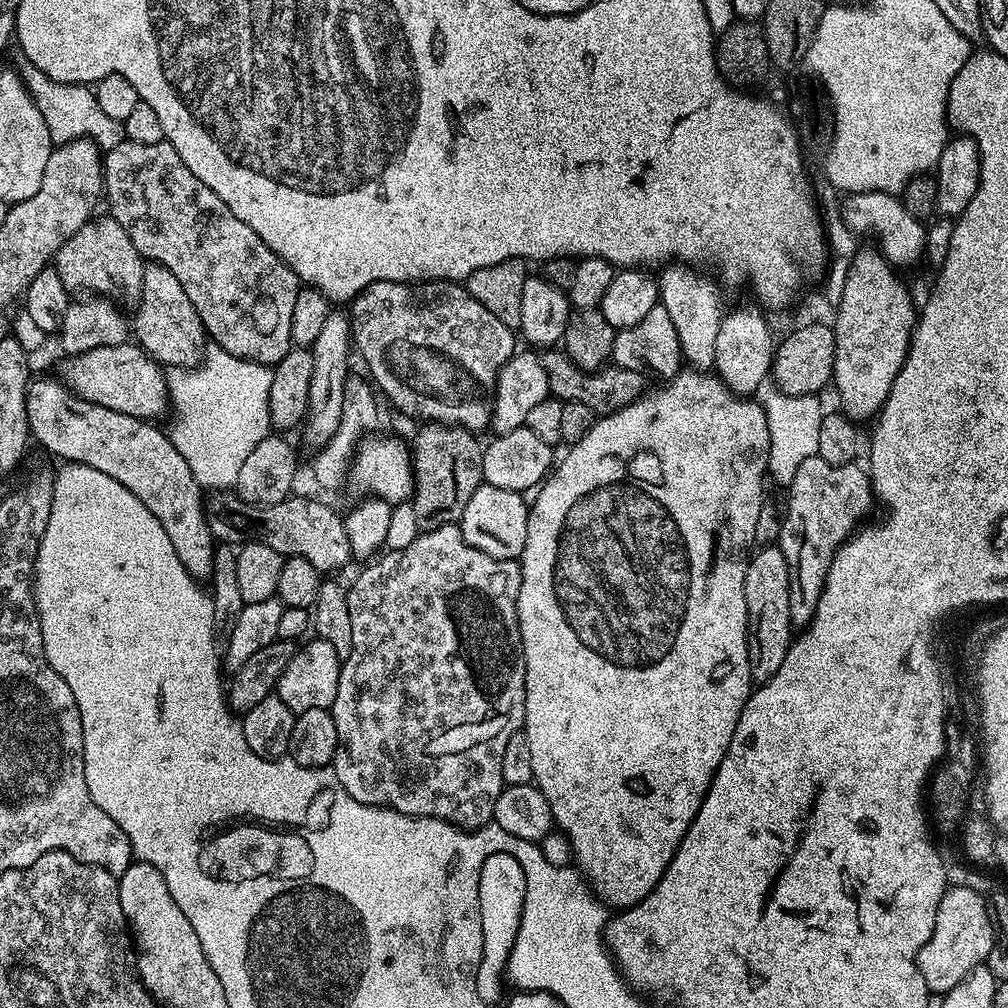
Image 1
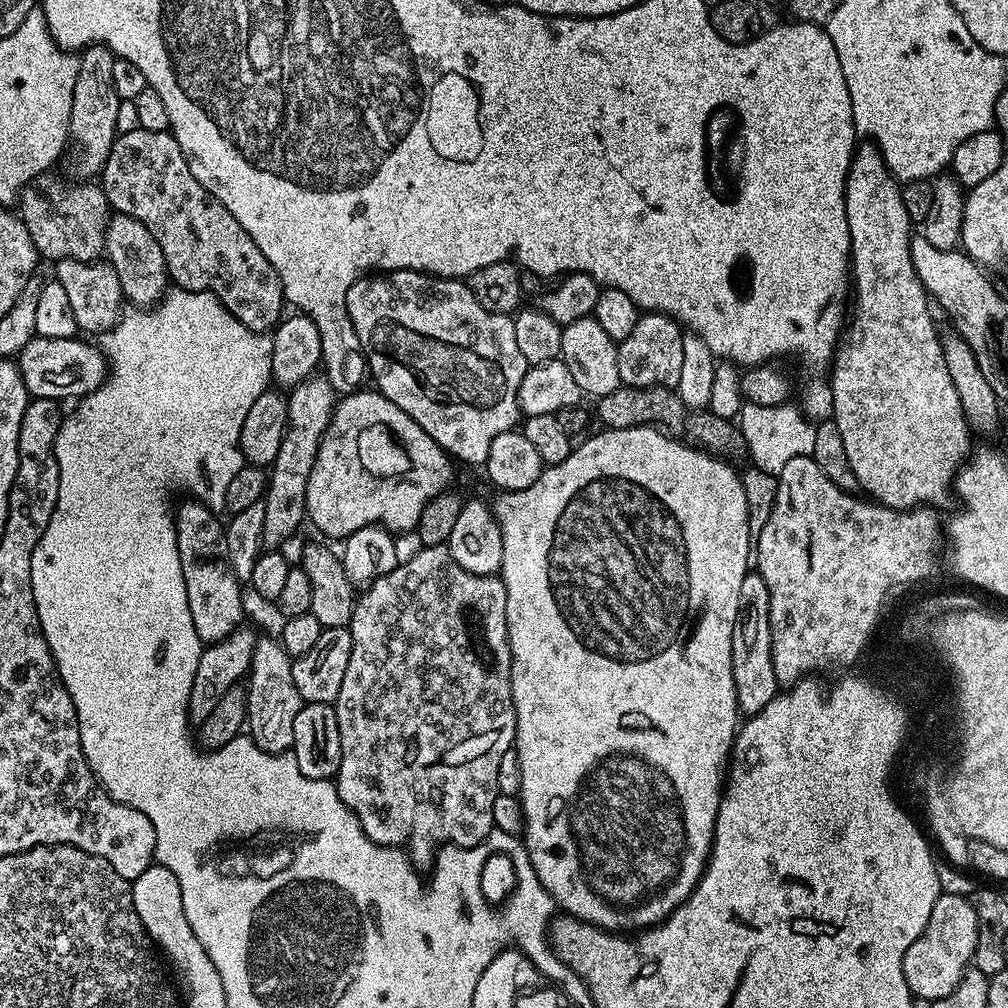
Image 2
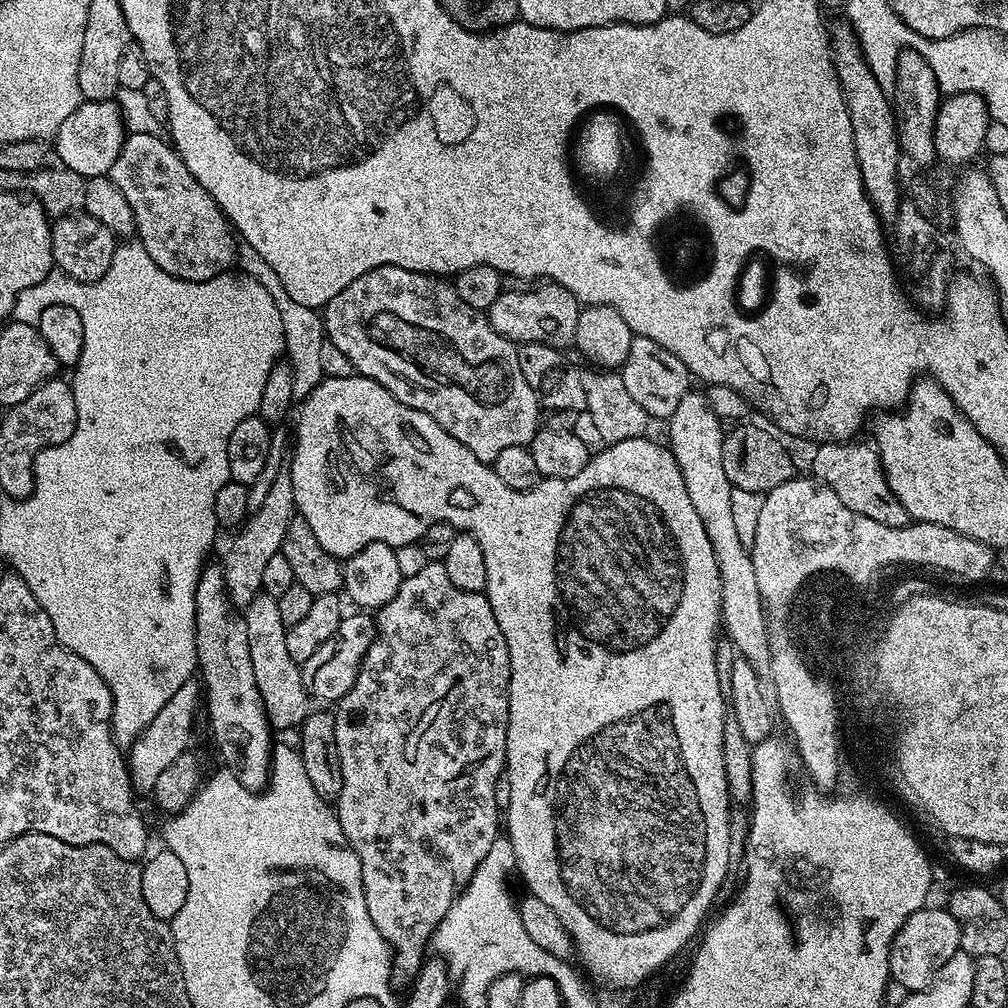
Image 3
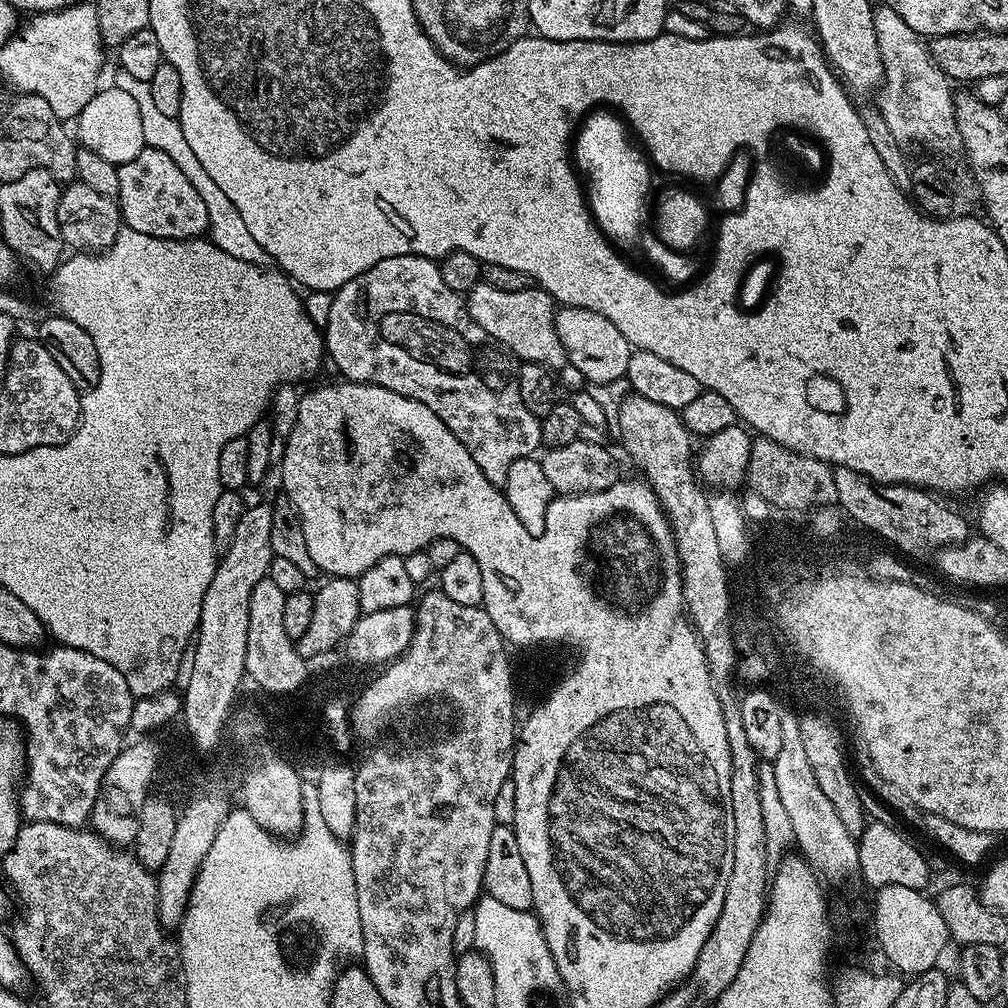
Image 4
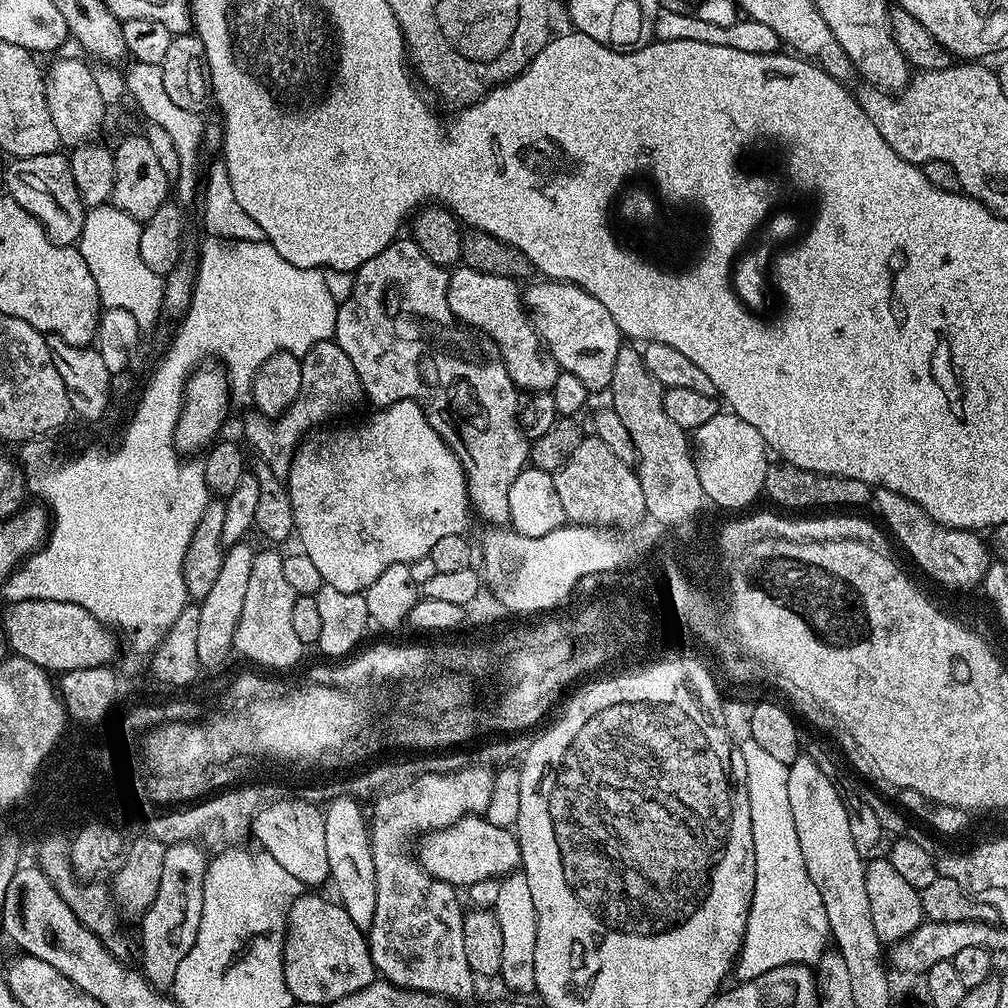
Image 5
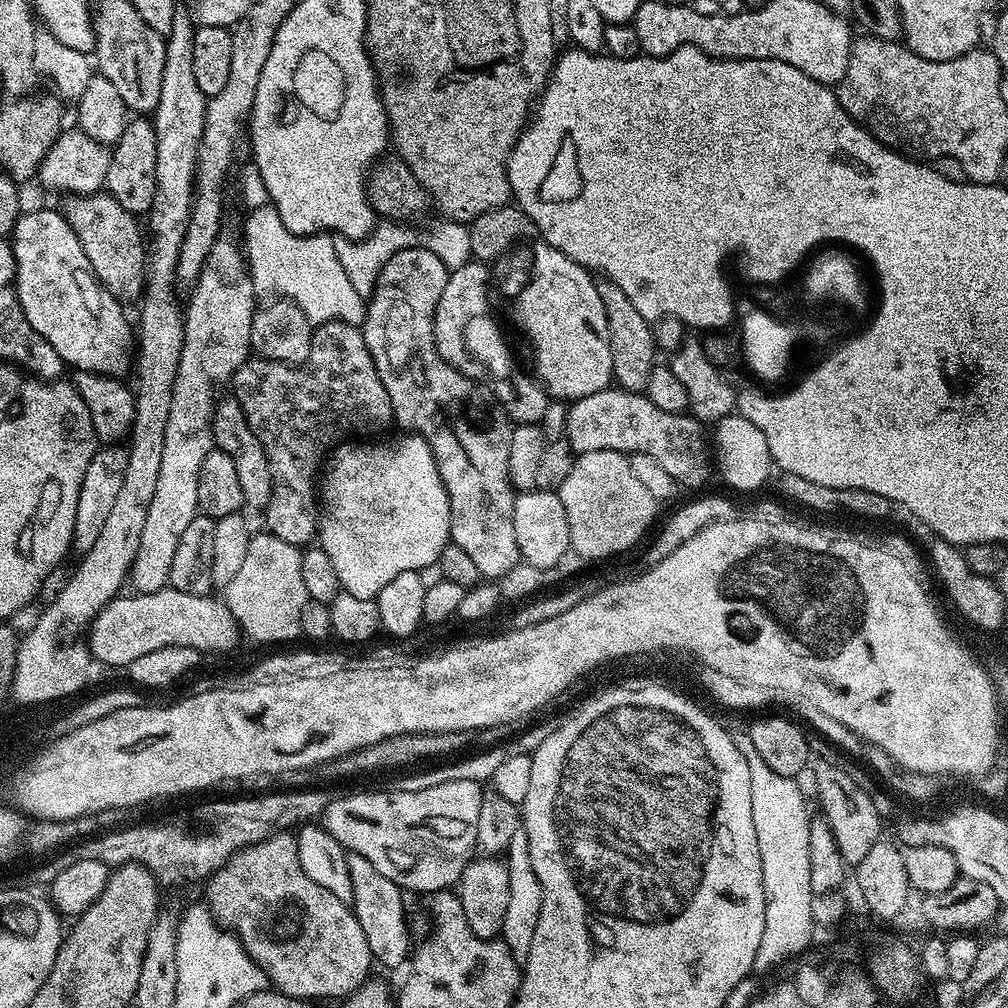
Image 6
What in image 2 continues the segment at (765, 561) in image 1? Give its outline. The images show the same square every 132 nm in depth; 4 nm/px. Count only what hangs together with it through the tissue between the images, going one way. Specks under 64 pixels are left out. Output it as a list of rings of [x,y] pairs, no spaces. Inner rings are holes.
[[[749,571],[746,578],[742,578],[742,594],[738,594],[740,609],[738,618],[734,622],[734,638],[732,639],[732,669],[734,670],[734,690],[736,691],[736,707],[745,717],[757,716],[778,695],[778,685],[774,674],[774,658],[772,657],[772,635],[768,611],[770,610],[770,590],[766,590],[766,582],[759,572]]]

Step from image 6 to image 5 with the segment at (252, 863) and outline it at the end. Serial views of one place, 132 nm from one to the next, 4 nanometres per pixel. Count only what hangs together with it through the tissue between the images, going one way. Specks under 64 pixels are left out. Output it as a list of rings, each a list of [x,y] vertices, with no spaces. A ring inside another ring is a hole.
[[[301,894],[288,910],[288,931],[284,934],[284,977],[293,1001],[300,1004],[324,1004],[330,1006],[368,988],[378,973],[372,955],[368,949],[367,935],[350,919],[344,907],[335,899],[327,900],[324,896]]]

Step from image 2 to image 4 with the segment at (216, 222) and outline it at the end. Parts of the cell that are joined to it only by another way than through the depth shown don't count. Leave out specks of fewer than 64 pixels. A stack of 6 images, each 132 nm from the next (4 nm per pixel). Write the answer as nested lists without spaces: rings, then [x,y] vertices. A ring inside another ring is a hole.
[[[145,147],[136,158],[117,167],[118,203],[123,223],[159,240],[190,240],[207,233],[206,203],[178,165],[162,150]]]

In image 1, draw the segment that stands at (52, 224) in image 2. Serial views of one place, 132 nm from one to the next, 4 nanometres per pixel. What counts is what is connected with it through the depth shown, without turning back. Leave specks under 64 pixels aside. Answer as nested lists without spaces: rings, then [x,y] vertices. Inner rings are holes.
[[[110,214],[97,215],[81,226],[68,241],[56,251],[54,266],[68,288],[69,293],[76,294],[85,288],[85,293],[99,294],[113,301],[139,301],[144,277],[145,261],[140,252],[130,242],[130,234],[118,226]]]

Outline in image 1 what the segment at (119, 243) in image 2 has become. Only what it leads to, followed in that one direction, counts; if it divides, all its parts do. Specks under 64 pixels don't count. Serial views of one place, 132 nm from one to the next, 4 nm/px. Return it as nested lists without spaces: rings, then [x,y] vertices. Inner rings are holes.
[[[155,262],[145,267],[138,307],[136,324],[134,320],[134,340],[153,360],[171,369],[194,368],[203,361],[206,351],[204,324],[198,310],[194,310],[194,302],[186,298],[182,282],[178,282],[170,270]]]

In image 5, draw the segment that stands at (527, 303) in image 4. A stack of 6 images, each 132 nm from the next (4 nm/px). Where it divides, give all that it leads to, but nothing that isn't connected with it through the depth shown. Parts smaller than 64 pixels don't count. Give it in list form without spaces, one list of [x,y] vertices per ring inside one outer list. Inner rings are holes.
[[[465,266],[457,267],[448,278],[448,305],[461,324],[477,328],[496,343],[517,389],[528,394],[552,391],[561,370],[529,320],[521,285],[515,279],[483,273],[482,270]]]

